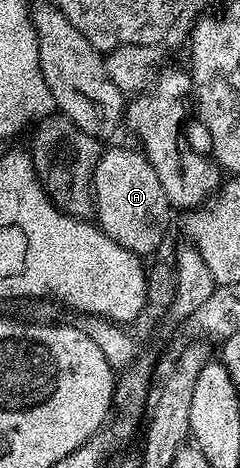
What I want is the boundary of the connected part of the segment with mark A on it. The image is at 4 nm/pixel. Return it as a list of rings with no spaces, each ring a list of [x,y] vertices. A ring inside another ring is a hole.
[[[111,147],[108,151],[106,148],[100,154],[91,186],[95,192],[93,215],[99,230],[117,241],[117,245],[137,256],[148,257],[162,245],[173,208],[165,197],[165,189],[161,189],[157,169],[153,169],[142,150],[132,147]]]

